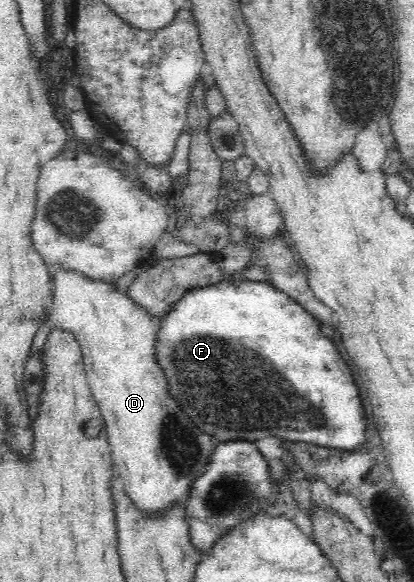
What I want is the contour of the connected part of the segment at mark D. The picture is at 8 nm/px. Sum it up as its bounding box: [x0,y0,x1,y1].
[30,270,217,518]

